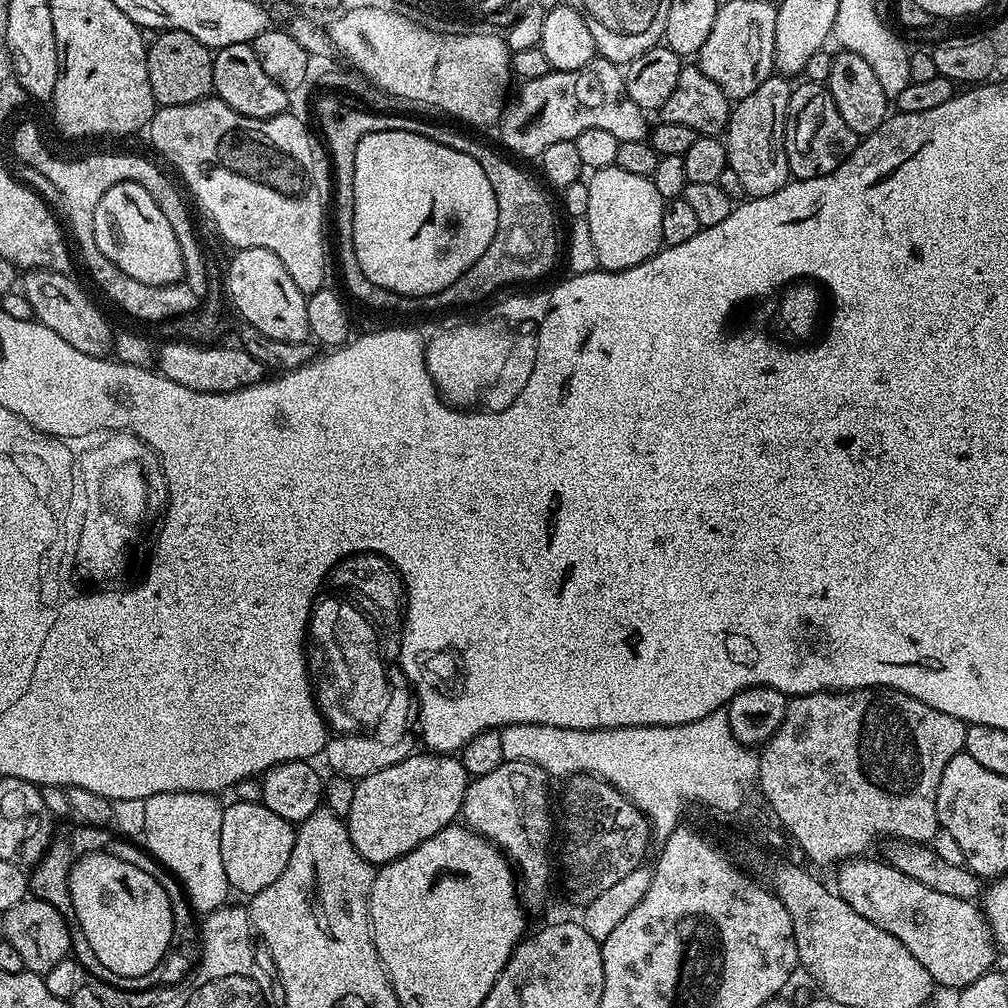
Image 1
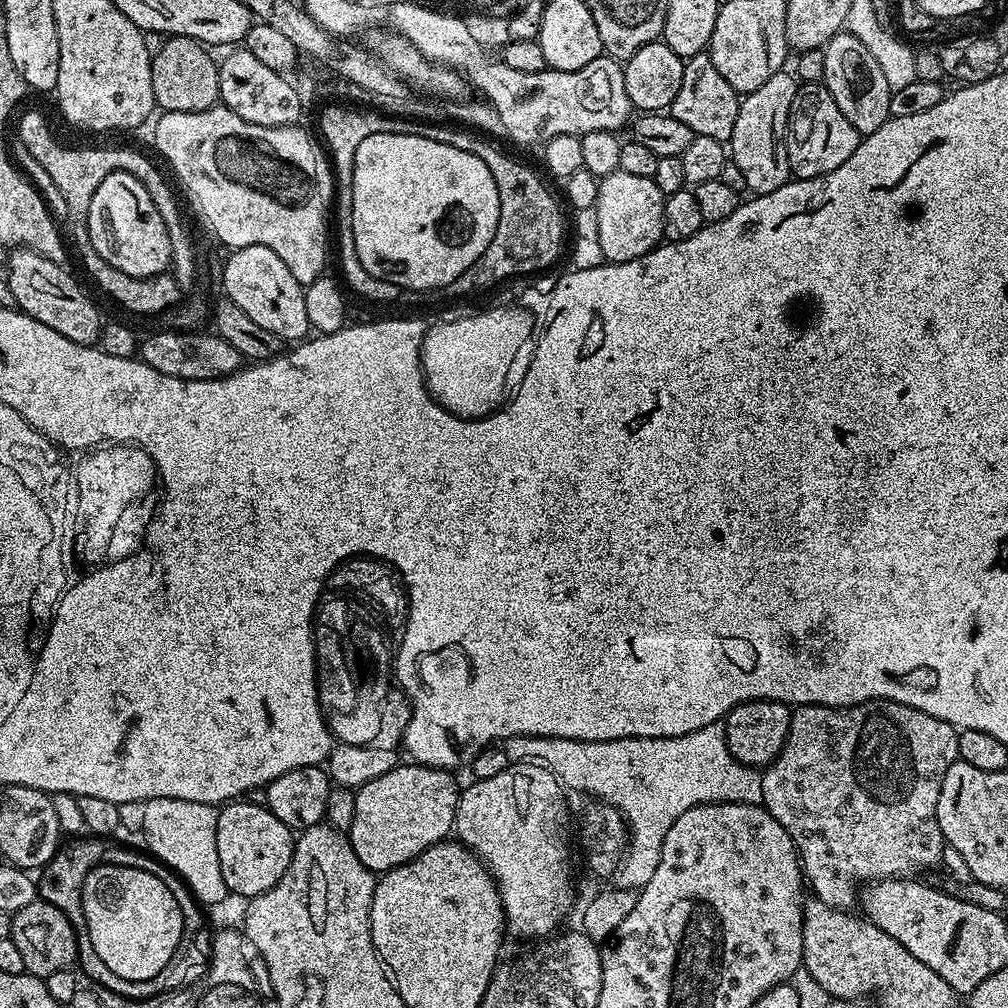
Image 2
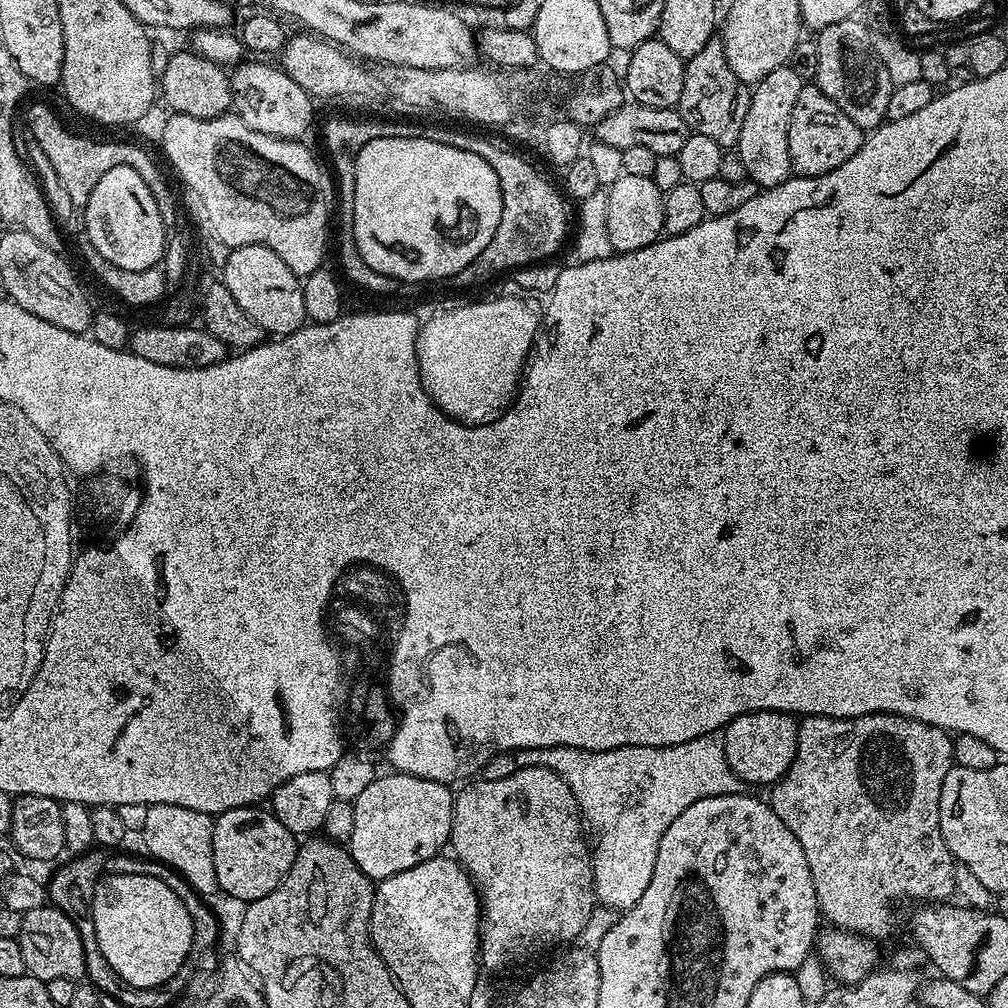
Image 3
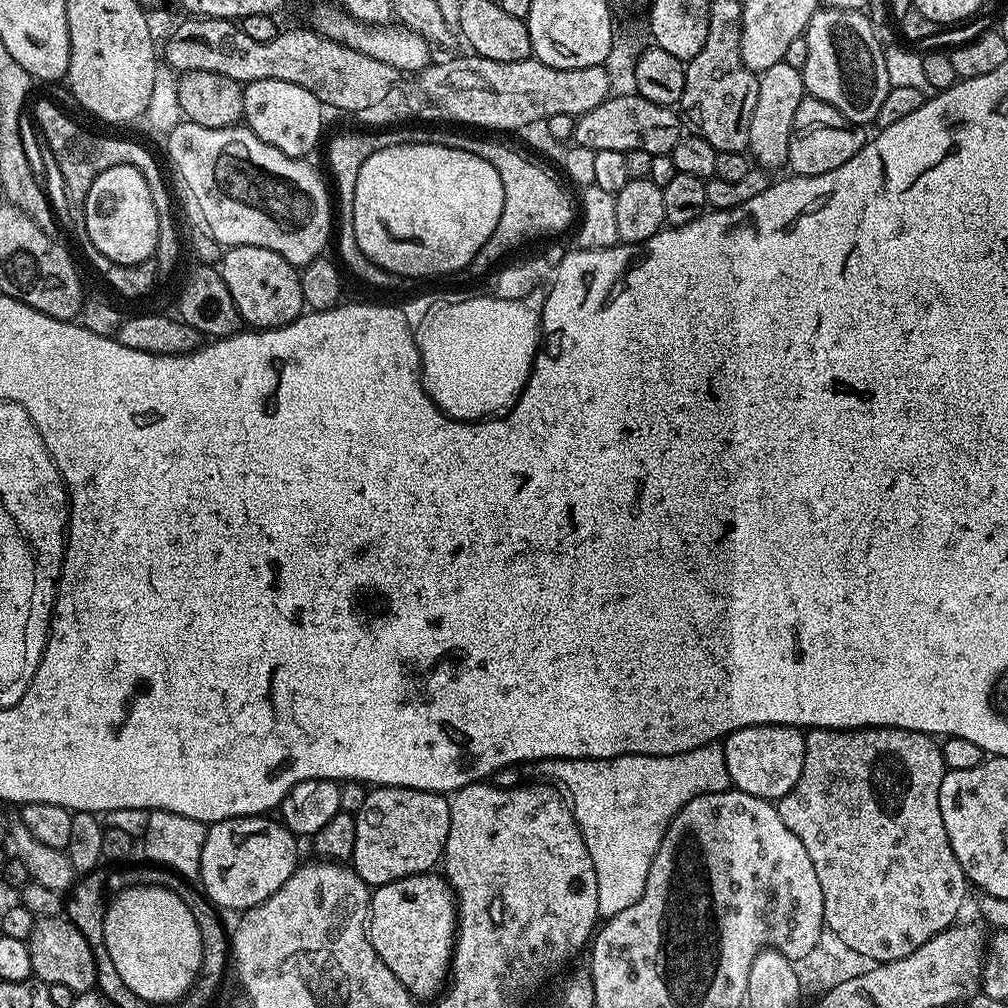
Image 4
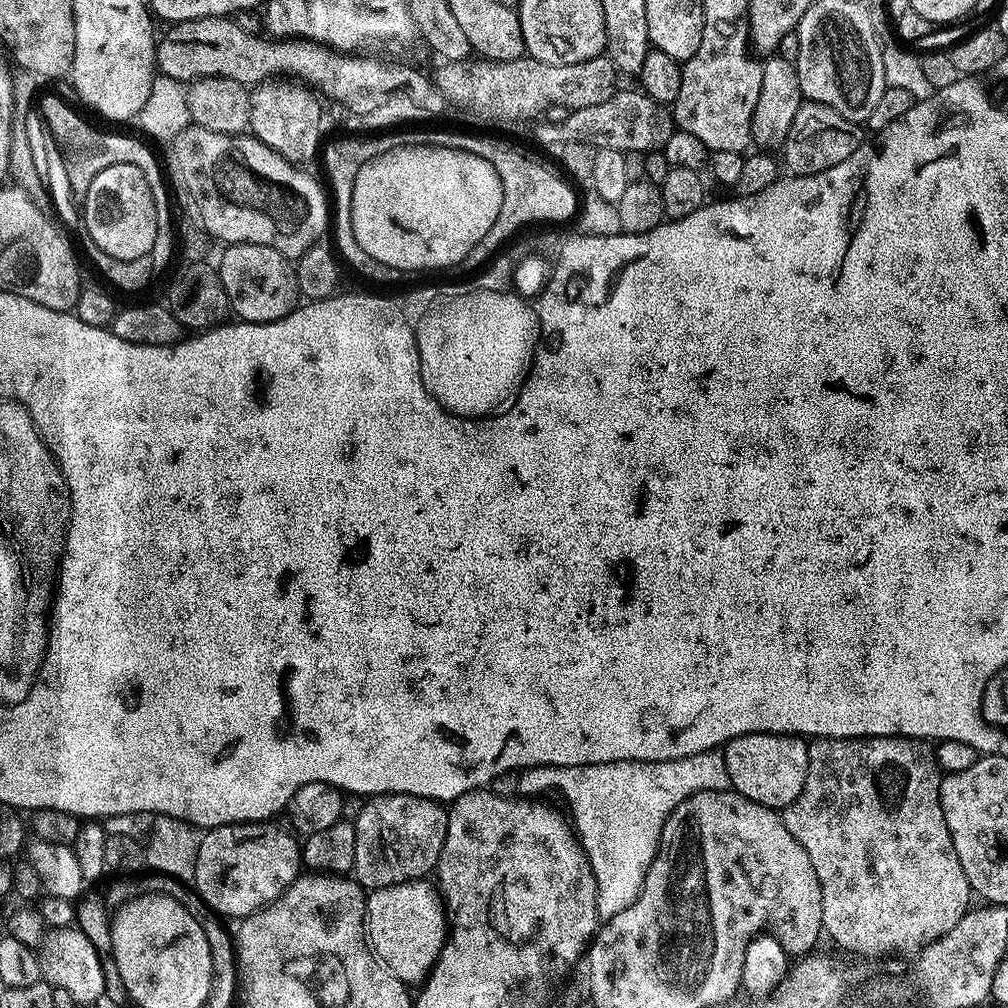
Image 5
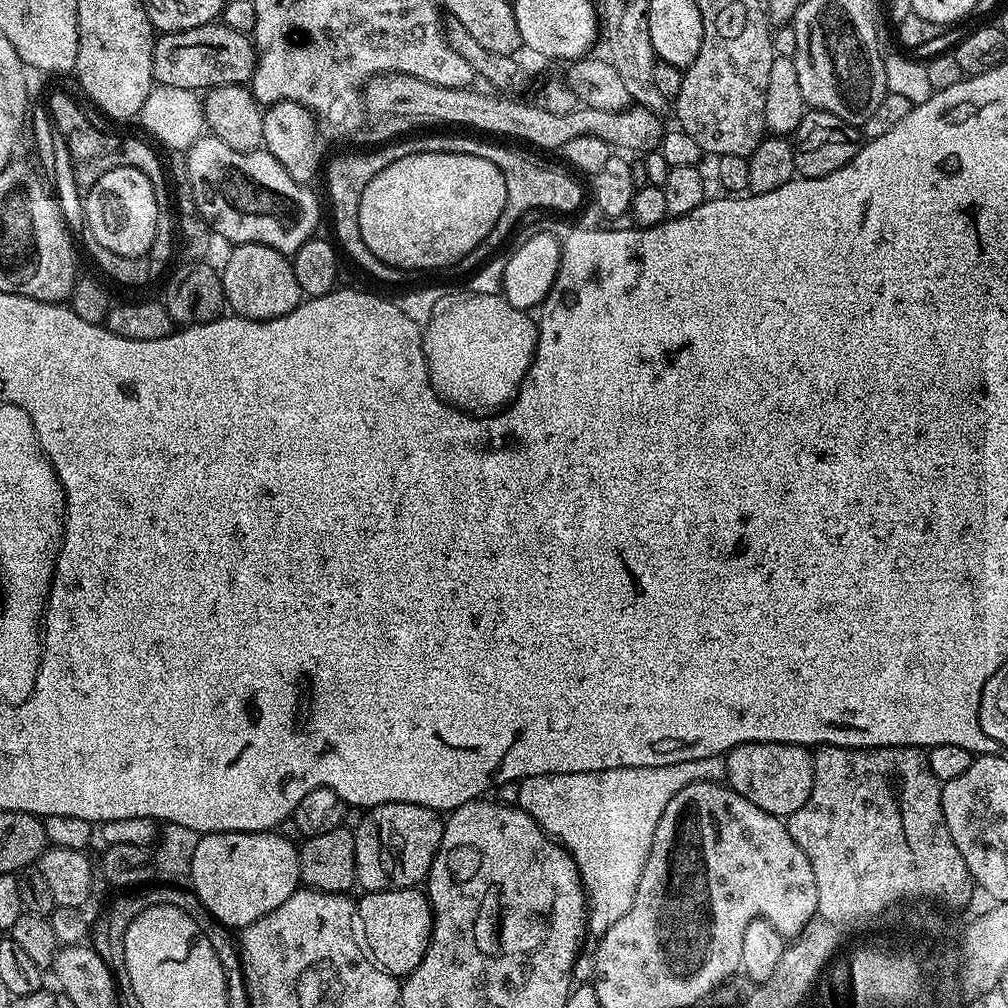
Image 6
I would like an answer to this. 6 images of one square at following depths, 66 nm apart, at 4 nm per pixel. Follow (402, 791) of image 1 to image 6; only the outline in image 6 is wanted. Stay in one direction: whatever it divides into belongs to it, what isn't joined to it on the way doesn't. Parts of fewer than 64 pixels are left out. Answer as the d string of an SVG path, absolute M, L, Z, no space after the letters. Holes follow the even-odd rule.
M386 802L367 809L356 833L356 879L364 892L389 892L399 888L415 888L428 879L434 858L440 849L445 817L435 808L410 802Z

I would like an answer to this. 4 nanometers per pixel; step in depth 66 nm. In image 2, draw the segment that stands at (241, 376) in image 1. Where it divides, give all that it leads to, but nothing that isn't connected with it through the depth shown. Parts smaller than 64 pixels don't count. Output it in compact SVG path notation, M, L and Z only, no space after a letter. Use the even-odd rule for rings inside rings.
M171 330L153 331L153 336L148 336L139 341L138 356L146 366L158 370L158 374L170 374L170 378L182 378L183 380L213 380L219 376L228 376L237 372L242 366L242 357L230 342L223 340L221 336L209 334L207 331L199 332L174 332Z

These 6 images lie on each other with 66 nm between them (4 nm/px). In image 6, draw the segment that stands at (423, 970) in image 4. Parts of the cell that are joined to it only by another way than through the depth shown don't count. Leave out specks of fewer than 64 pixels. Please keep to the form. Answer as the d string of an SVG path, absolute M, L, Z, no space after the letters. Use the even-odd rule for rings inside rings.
M415 887L389 892L364 892L361 897L358 900L358 924L362 929L367 951L391 976L407 978L419 967L432 943L434 913L427 895L419 887Z

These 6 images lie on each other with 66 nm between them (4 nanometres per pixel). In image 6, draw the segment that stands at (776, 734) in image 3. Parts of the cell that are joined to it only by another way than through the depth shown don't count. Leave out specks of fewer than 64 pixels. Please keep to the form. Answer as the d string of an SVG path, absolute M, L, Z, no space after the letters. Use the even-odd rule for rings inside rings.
M756 741L734 746L724 756L726 784L746 802L754 802L766 814L787 818L794 814L810 796L814 782L813 753L802 744L779 744Z

